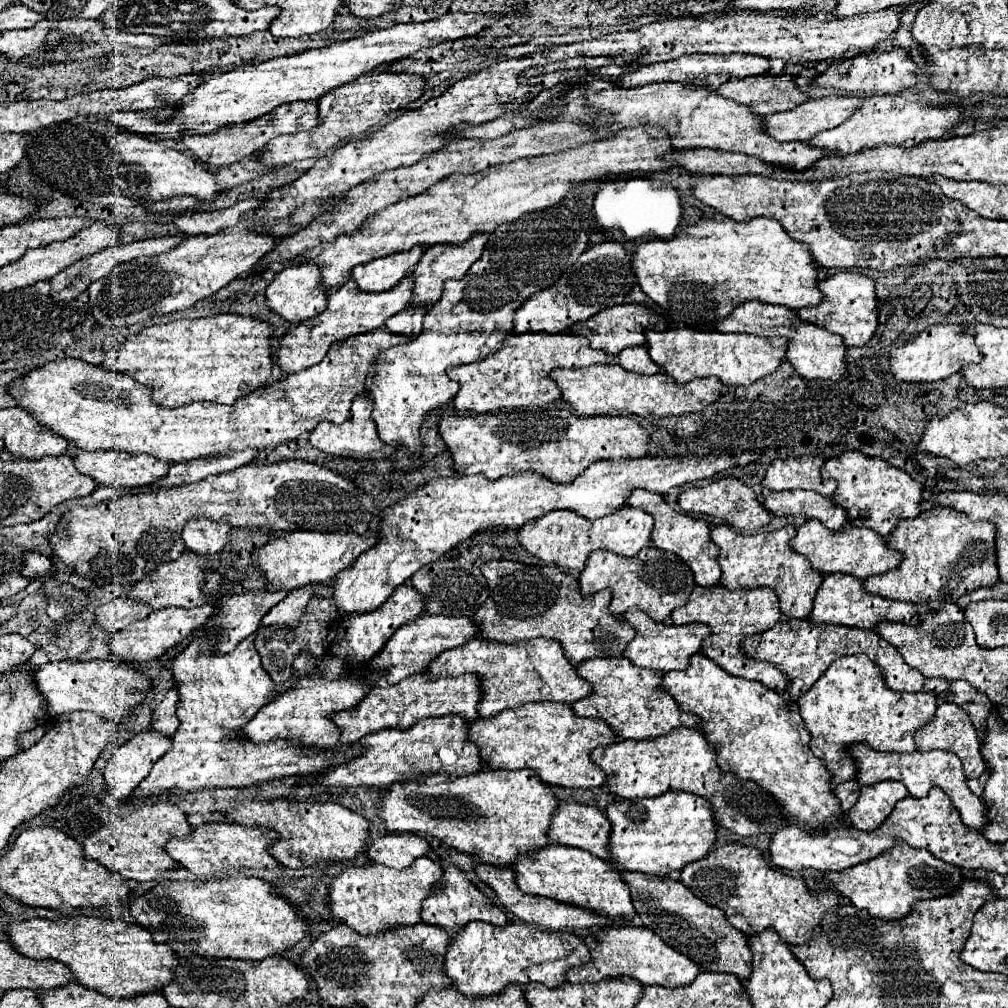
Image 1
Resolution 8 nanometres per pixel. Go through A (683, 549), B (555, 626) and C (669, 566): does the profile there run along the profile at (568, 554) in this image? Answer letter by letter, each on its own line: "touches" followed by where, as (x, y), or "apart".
A: touches (648, 514)
B: touches (554, 564)
C: touches (612, 552)

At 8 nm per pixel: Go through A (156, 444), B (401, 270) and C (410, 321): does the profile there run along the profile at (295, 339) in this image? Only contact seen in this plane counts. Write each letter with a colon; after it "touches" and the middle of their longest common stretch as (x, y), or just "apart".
A: touches (328, 349)
B: touches (379, 292)
C: touches (393, 314)

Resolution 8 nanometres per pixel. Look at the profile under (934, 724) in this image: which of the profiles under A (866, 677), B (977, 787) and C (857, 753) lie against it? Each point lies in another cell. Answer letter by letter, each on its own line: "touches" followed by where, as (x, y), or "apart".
A: touches (924, 724)
B: touches (980, 775)
C: touches (950, 752)

